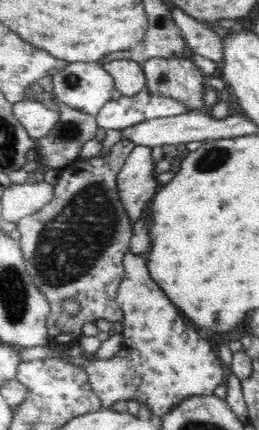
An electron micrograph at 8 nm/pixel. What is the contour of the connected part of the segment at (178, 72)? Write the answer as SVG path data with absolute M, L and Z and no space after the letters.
M190 57L153 58L141 66L151 95L173 98L190 110L204 110L208 78Z

